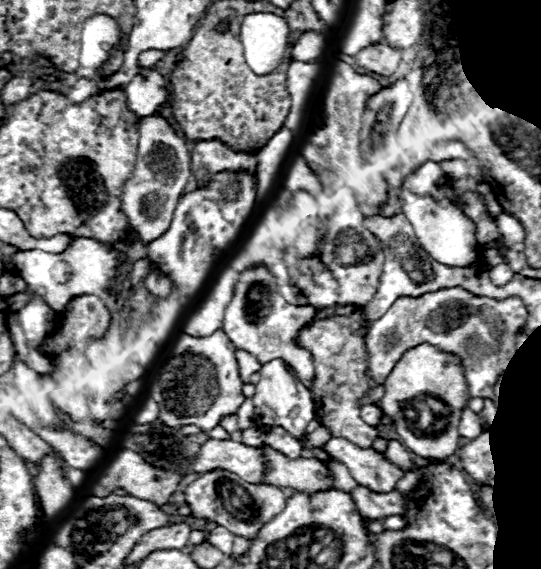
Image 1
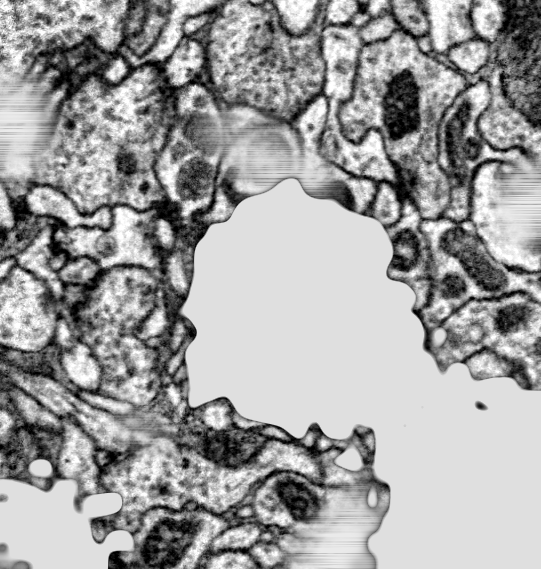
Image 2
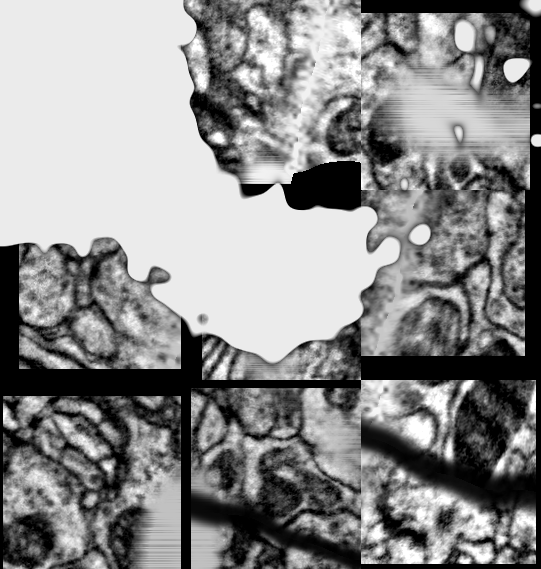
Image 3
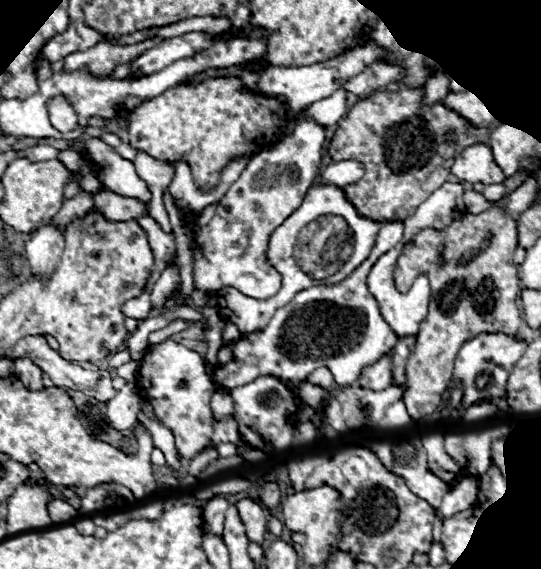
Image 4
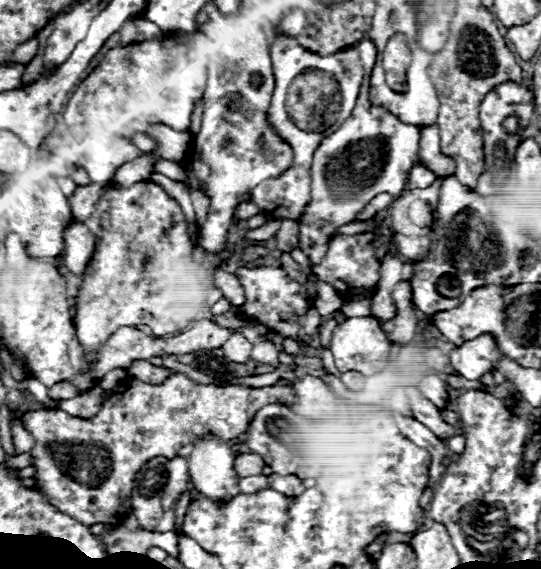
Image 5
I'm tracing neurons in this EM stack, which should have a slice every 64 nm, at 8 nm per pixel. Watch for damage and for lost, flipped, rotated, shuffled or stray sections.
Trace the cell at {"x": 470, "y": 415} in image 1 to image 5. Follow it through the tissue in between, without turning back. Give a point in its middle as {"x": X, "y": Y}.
{"x": 532, "y": 384}

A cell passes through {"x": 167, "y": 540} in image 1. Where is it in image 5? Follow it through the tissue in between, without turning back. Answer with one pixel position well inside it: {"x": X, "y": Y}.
{"x": 247, "y": 464}

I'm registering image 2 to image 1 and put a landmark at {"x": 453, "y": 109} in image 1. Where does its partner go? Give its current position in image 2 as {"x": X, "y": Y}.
{"x": 531, "y": 96}

